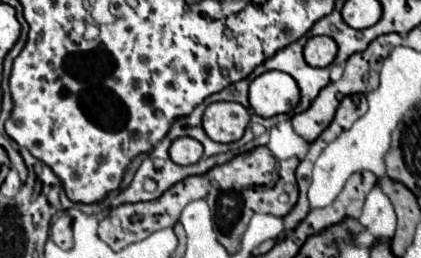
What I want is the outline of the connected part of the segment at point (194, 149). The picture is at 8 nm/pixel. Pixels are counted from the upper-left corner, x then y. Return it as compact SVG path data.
M178 138L172 142L170 146L170 158L180 164L180 166L190 166L190 164L196 164L204 154L204 148L198 140L194 138Z

